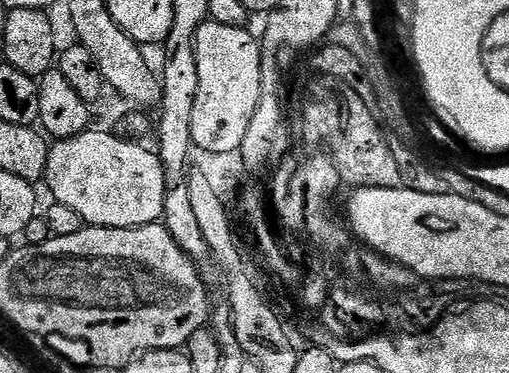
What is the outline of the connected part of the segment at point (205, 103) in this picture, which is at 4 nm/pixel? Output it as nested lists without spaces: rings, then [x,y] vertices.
[[[208,20],[195,33],[197,96],[193,106],[193,143],[206,152],[239,150],[263,95],[265,59],[250,29]]]

